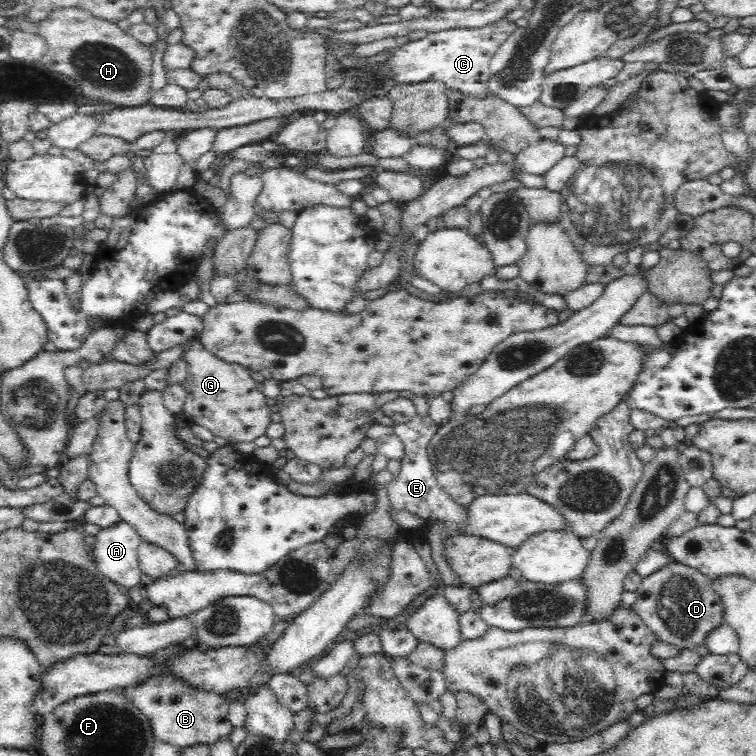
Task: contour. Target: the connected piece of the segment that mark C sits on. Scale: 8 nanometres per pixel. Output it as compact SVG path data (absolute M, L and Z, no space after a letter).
M504 16L484 26L428 33L423 39L392 50L394 56L387 60L386 64L391 66L395 80L399 84L437 81L443 83L446 89L475 98L484 98L488 94L490 58L496 54L500 43L503 43L517 28L516 21L510 21Z

